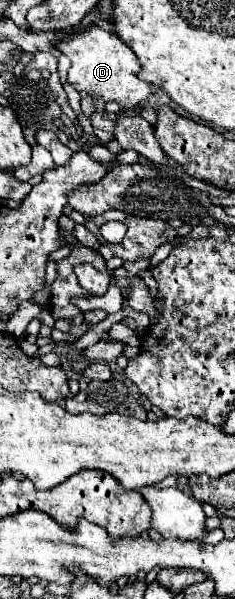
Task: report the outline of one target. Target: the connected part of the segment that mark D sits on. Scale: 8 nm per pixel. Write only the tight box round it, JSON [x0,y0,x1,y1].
[60,27,154,111]

